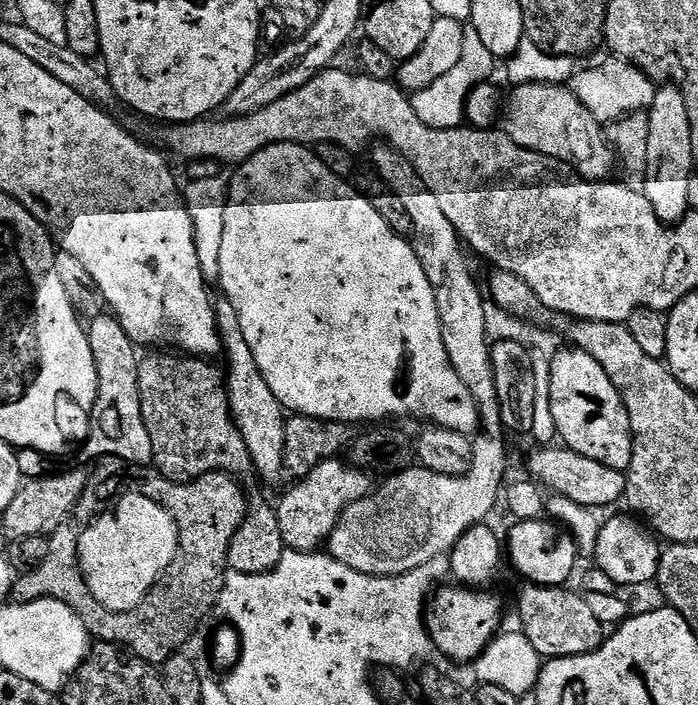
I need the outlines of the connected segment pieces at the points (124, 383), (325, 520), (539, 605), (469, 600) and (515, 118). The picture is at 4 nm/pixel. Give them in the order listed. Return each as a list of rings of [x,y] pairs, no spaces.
[[[105,314],[91,321],[87,329],[90,350],[94,354],[96,369],[100,375],[100,389],[96,395],[96,408],[104,411],[100,416],[100,424],[104,427],[104,436],[108,441],[104,448],[109,457],[123,458],[132,464],[151,465],[152,442],[150,430],[146,430],[146,422],[142,418],[142,402],[140,401],[140,361],[136,356],[137,345],[126,334],[115,315]]]
[[[343,459],[327,460],[312,469],[292,490],[278,503],[280,525],[284,535],[284,543],[289,549],[297,552],[315,552],[327,541],[340,515],[354,501],[360,500],[373,491],[373,477],[364,469],[353,466]]]
[[[529,583],[528,588],[520,592],[520,624],[519,627],[536,648],[542,658],[557,660],[563,656],[581,656],[590,654],[604,645],[606,625],[598,622],[594,610],[590,610],[587,599],[579,591],[571,592],[568,586],[541,586]]]
[[[468,586],[448,587],[441,587],[435,593],[436,601],[434,596],[427,609],[428,635],[437,653],[440,651],[442,655],[449,656],[452,660],[475,662],[501,631],[500,600],[496,596],[491,596],[488,590],[473,590]]]
[[[516,84],[513,89],[512,97],[506,100],[508,113],[503,113],[502,124],[504,120],[506,135],[515,144],[568,164],[585,180],[604,182],[611,177],[608,175],[612,167],[617,166],[618,157],[610,143],[609,133],[570,87],[558,84]]]

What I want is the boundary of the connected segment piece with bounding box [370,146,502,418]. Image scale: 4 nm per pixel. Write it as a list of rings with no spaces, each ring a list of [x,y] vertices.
[[[383,147],[371,149],[373,152],[370,164],[383,177],[385,185],[396,191],[405,214],[412,219],[412,228],[416,231],[414,247],[438,298],[438,312],[444,323],[444,341],[448,357],[451,358],[456,373],[474,394],[474,402],[481,417],[488,418],[491,412],[502,408],[502,393],[496,367],[492,364],[492,344],[490,339],[488,340],[489,305],[486,303],[485,293],[483,296],[476,285],[476,276],[468,265],[469,253],[466,251],[466,245],[456,233],[450,218],[446,218],[442,206],[438,206],[438,198],[434,198],[432,191],[421,182],[416,168],[398,149]]]

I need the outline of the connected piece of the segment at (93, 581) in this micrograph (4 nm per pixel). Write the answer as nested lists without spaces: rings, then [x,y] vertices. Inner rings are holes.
[[[129,491],[107,510],[101,511],[89,524],[92,525],[85,527],[80,533],[78,558],[80,573],[84,575],[86,586],[90,586],[90,594],[94,594],[100,605],[111,612],[134,610],[134,606],[143,602],[148,591],[167,572],[172,559],[176,557],[176,551],[180,549],[180,531],[174,518],[158,502],[141,496],[138,492]]]

